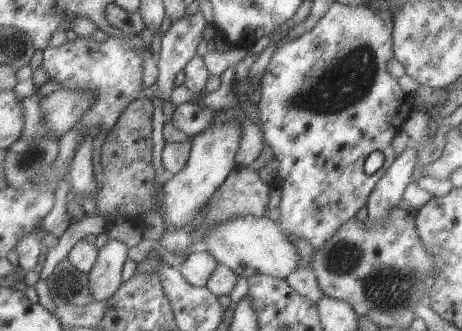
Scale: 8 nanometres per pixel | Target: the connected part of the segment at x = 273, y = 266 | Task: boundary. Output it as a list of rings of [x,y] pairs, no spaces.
[[[245,215],[216,225],[201,242],[200,250],[210,252],[221,265],[231,267],[239,276],[273,275],[278,279],[289,278],[301,266],[301,256],[291,240],[281,230],[280,224],[270,218]]]

